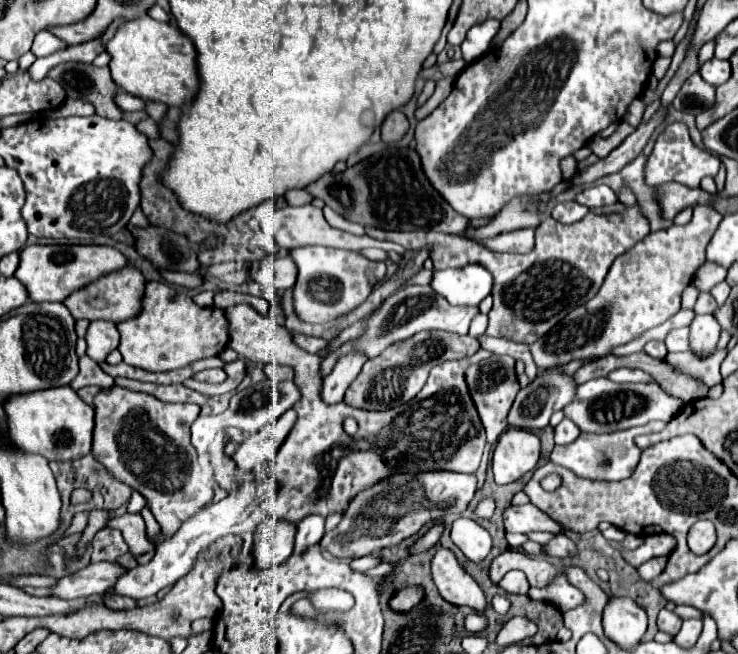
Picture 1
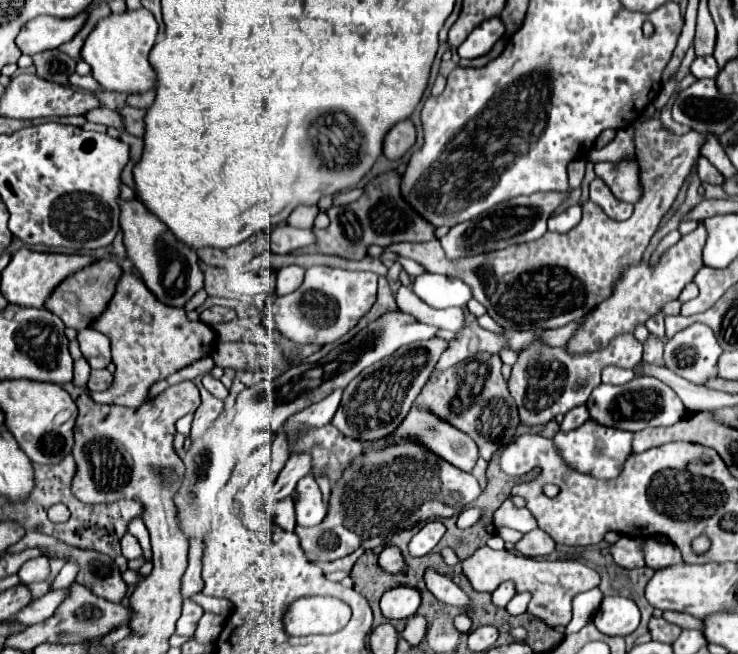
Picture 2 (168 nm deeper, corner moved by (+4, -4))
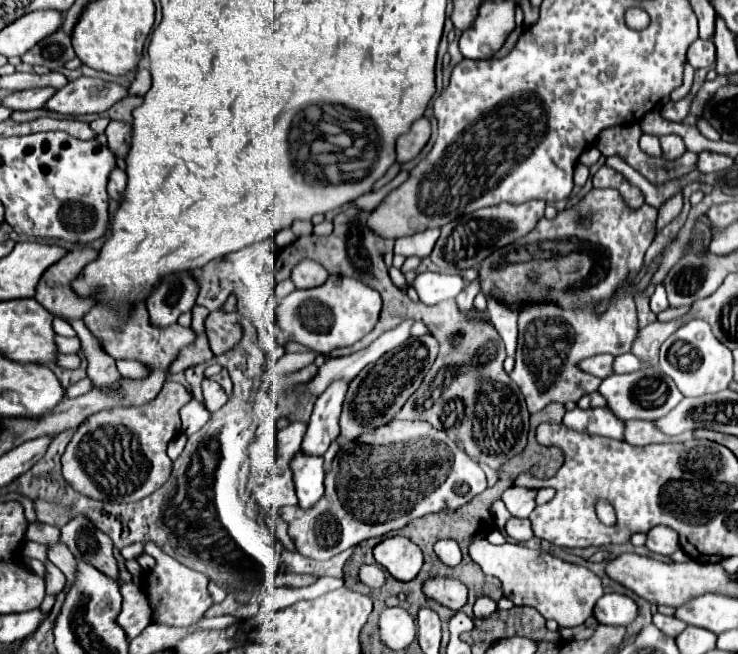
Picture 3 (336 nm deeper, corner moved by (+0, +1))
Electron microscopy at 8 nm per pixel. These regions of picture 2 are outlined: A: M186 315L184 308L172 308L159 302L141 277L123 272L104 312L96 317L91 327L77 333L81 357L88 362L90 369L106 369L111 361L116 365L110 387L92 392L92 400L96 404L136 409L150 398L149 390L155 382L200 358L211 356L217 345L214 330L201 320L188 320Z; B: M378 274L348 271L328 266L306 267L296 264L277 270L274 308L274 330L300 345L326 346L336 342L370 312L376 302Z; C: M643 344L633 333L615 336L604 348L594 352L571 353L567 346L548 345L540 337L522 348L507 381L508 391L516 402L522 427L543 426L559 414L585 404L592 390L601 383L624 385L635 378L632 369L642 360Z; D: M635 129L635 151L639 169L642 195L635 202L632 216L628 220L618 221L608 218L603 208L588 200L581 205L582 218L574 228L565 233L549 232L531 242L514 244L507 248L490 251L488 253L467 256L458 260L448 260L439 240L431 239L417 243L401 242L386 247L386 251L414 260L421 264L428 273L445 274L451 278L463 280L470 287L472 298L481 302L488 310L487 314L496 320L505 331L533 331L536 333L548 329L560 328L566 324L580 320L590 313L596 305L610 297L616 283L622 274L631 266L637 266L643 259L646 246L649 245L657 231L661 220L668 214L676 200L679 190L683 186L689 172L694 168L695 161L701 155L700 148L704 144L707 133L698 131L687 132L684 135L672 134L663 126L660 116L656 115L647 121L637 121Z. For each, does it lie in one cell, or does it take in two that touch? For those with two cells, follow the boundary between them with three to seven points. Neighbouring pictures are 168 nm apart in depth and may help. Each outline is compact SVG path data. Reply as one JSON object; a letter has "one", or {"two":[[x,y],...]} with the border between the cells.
{"A":{"two":[[91,327],[100,331],[109,340],[111,360]]},"B":{"two":[[307,269],[304,273],[303,281],[298,287],[289,293],[275,295]]},"C":{"two":[[631,369],[609,364],[600,372],[601,382]]},"D":"one"}

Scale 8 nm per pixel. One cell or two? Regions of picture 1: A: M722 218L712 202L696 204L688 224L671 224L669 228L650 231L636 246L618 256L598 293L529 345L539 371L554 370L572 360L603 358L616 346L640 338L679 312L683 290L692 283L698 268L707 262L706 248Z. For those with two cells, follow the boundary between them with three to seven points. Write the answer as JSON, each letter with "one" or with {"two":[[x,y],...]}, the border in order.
{"A":"one"}

